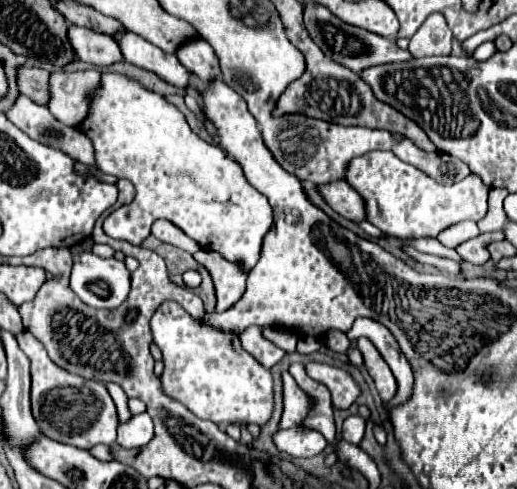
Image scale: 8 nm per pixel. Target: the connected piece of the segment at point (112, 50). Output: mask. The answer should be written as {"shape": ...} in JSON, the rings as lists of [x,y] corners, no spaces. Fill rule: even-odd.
{"shape":[[[69,25],[67,37],[71,41],[71,47],[75,49],[75,57],[85,63],[105,67],[123,59],[119,45],[113,41],[113,37],[105,33],[95,33],[79,25]]]}

